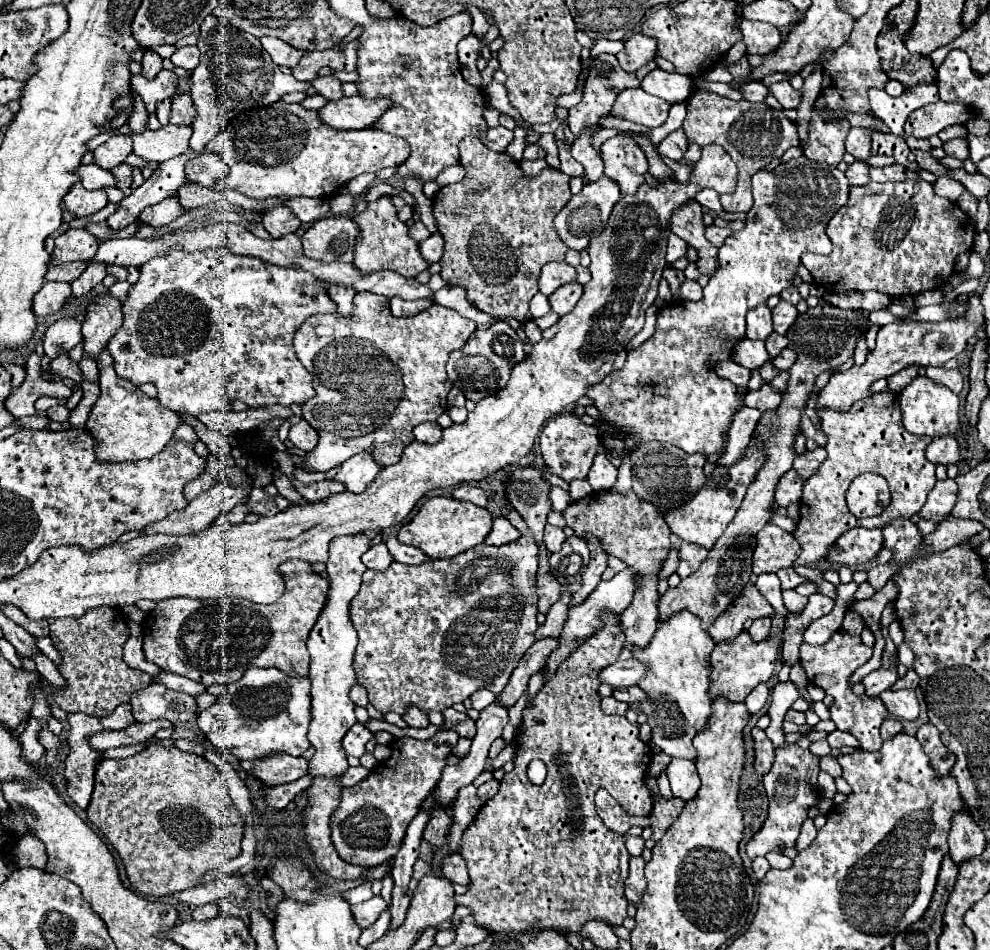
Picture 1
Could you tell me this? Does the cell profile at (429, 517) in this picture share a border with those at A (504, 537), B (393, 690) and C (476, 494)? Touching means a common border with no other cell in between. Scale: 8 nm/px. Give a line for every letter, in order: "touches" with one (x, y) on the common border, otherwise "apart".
A: touches (490, 530)
B: touches (457, 554)
C: touches (466, 501)

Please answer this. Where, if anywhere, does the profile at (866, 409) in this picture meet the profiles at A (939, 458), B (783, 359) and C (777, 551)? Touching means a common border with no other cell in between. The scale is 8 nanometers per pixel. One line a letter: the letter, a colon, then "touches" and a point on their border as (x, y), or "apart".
A: touches (925, 455)
B: apart
C: touches (799, 546)

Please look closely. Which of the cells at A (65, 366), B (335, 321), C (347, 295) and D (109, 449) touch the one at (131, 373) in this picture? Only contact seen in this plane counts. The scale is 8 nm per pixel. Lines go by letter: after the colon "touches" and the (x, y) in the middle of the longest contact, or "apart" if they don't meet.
A: apart
B: touches (297, 355)
C: touches (331, 298)
D: touches (116, 372)

